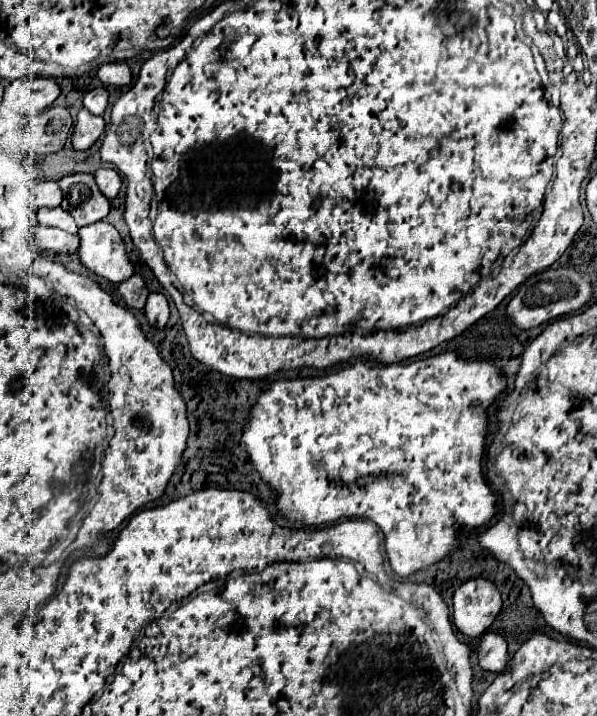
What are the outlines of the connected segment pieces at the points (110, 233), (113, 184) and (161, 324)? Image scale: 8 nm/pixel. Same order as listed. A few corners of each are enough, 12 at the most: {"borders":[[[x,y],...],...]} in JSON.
{"borders":[[[110,223],[80,227],[80,259],[116,285],[134,275]],[[98,169],[96,183],[108,199],[116,199],[122,177],[114,169]],[[150,293],[144,315],[152,327],[164,329],[170,317],[166,297]]]}

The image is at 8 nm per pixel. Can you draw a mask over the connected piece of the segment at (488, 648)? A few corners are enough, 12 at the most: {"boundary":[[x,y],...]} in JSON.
{"boundary":[[484,633],[478,665],[500,673],[508,665],[508,645],[498,633]]}

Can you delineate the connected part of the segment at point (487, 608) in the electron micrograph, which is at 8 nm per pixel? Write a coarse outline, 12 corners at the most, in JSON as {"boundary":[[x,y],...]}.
{"boundary":[[470,579],[452,599],[462,635],[482,635],[502,609],[494,583]]}

